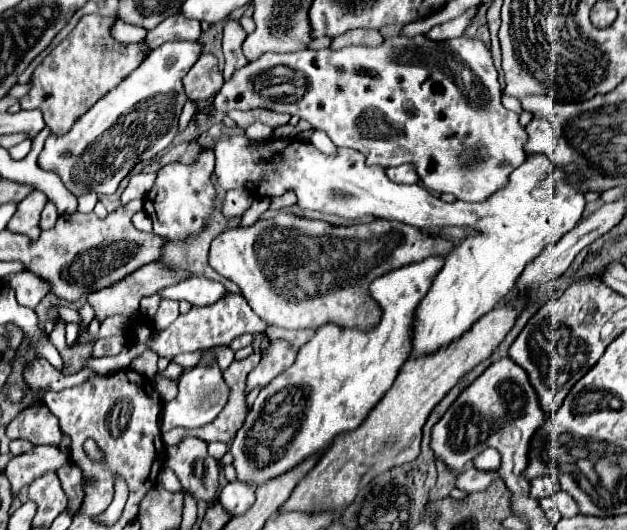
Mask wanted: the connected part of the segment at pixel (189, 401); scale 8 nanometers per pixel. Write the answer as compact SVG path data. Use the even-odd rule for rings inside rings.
M218 365L196 367L190 371L184 371L180 377L180 383L178 383L178 397L174 397L174 401L164 403L164 407L162 407L162 415L160 415L162 433L166 433L174 427L196 429L196 427L202 427L206 423L214 421L214 417L218 417L218 413L226 407L228 395L230 395L230 387L226 385Z

